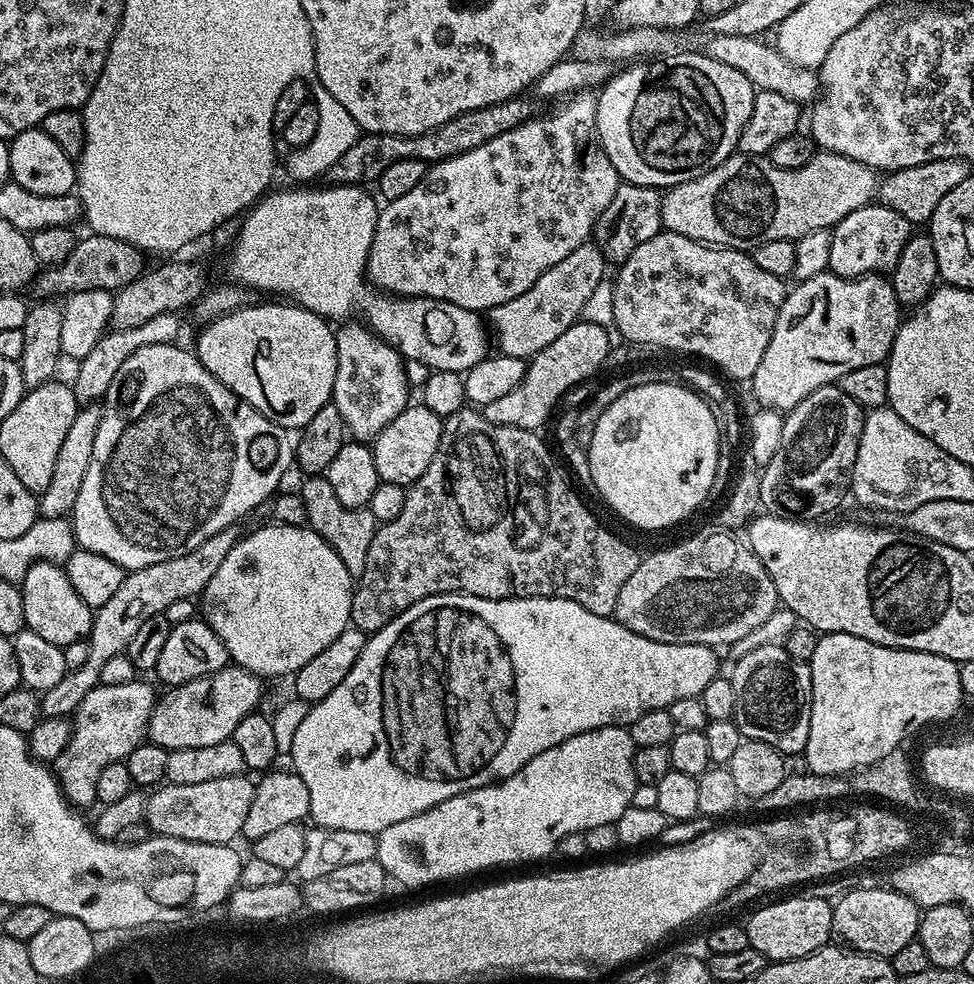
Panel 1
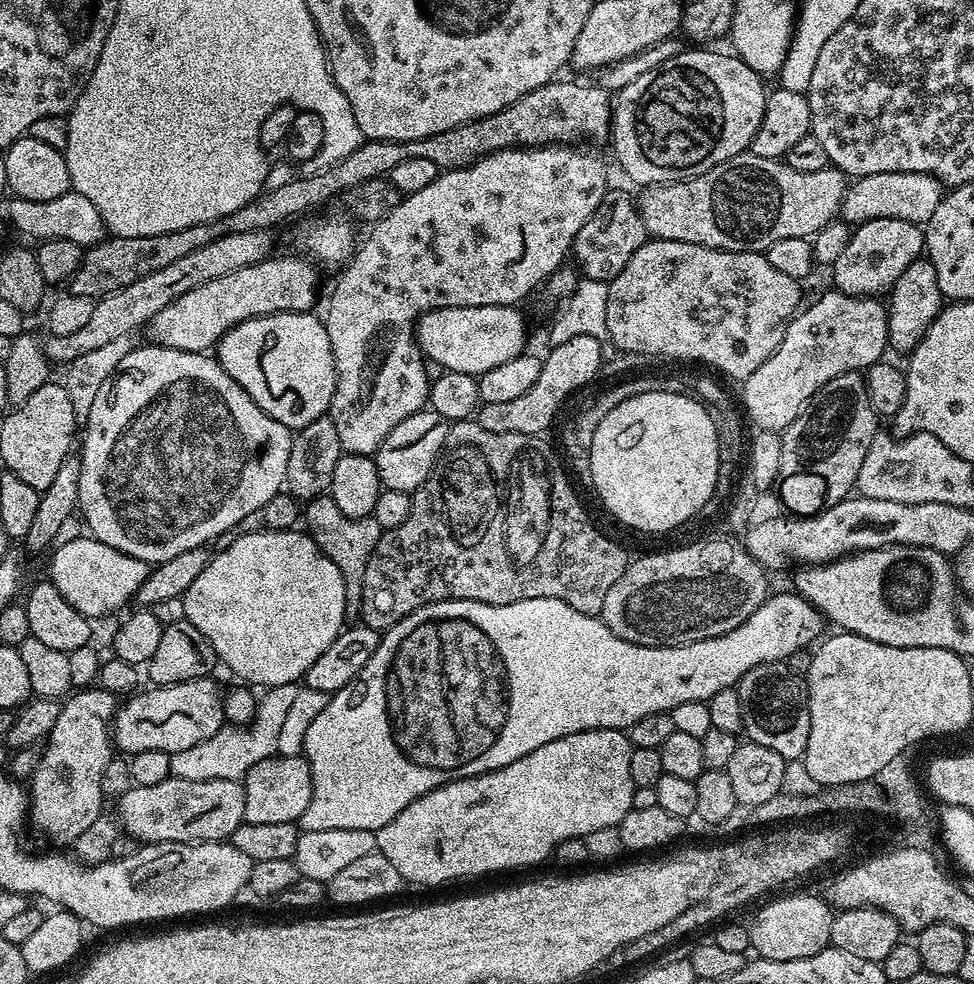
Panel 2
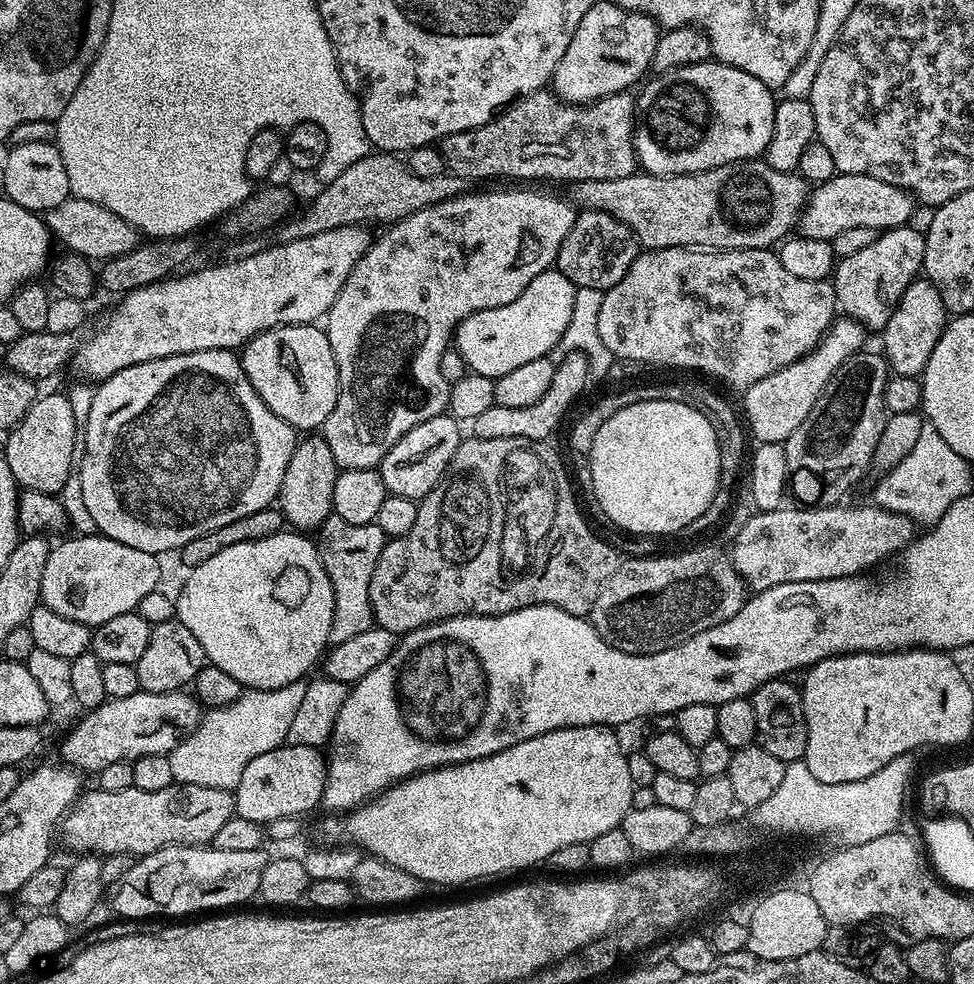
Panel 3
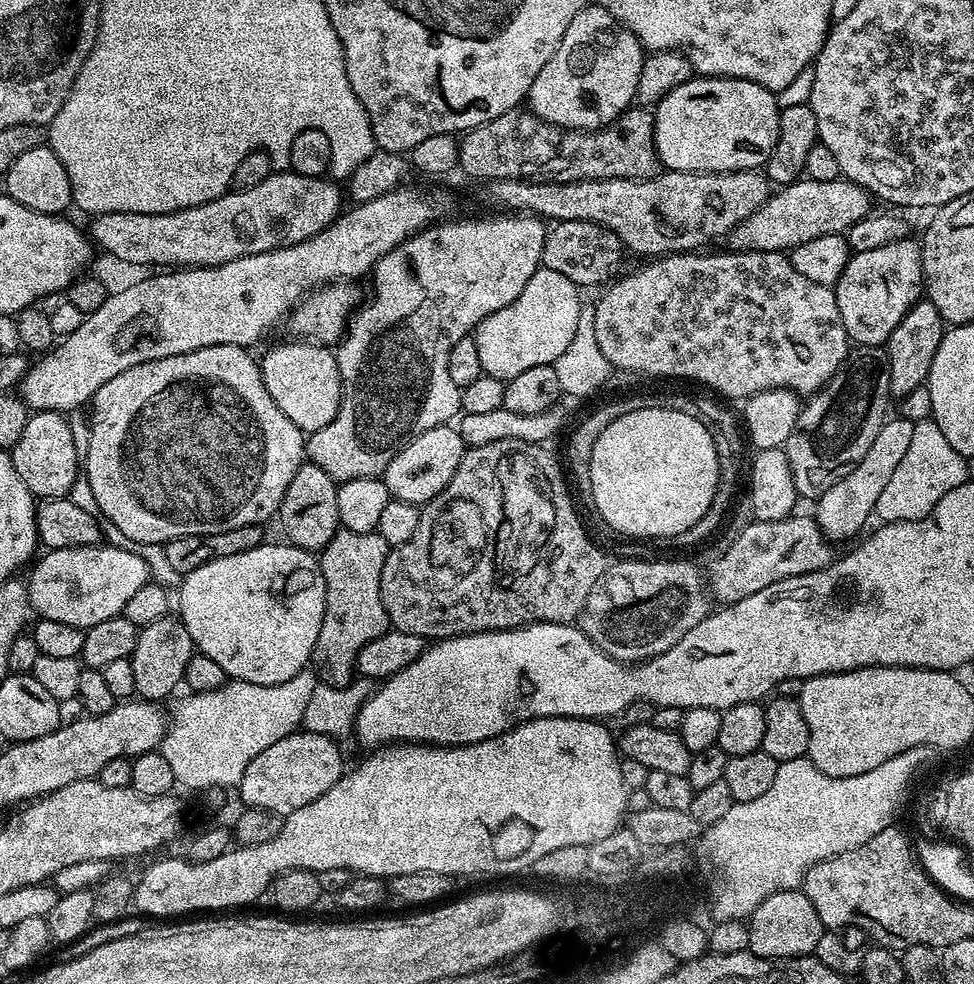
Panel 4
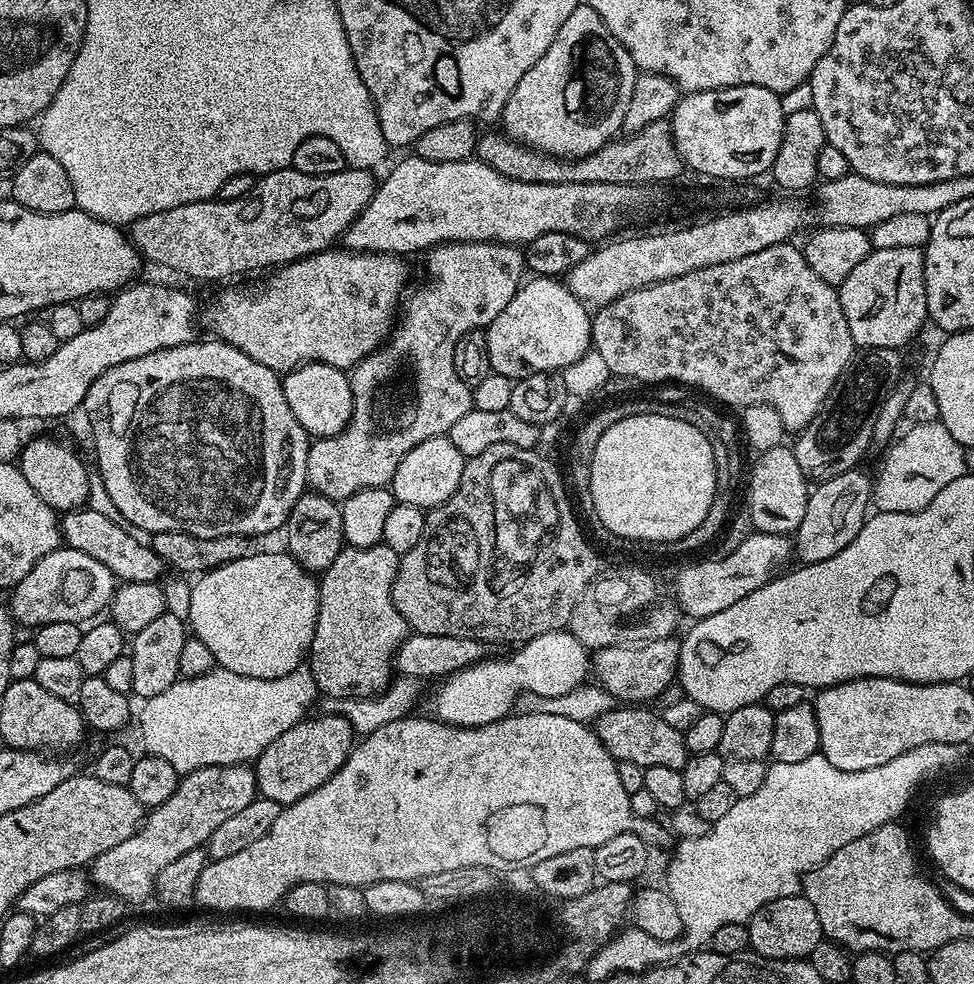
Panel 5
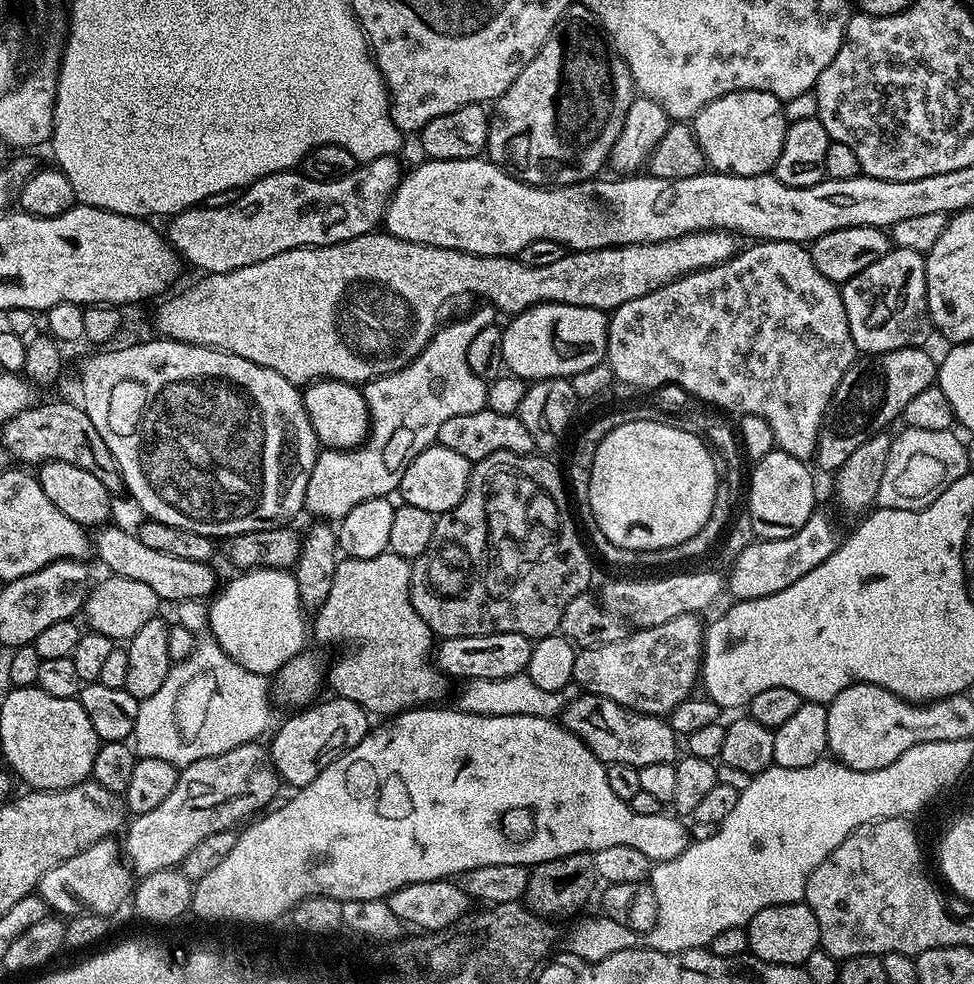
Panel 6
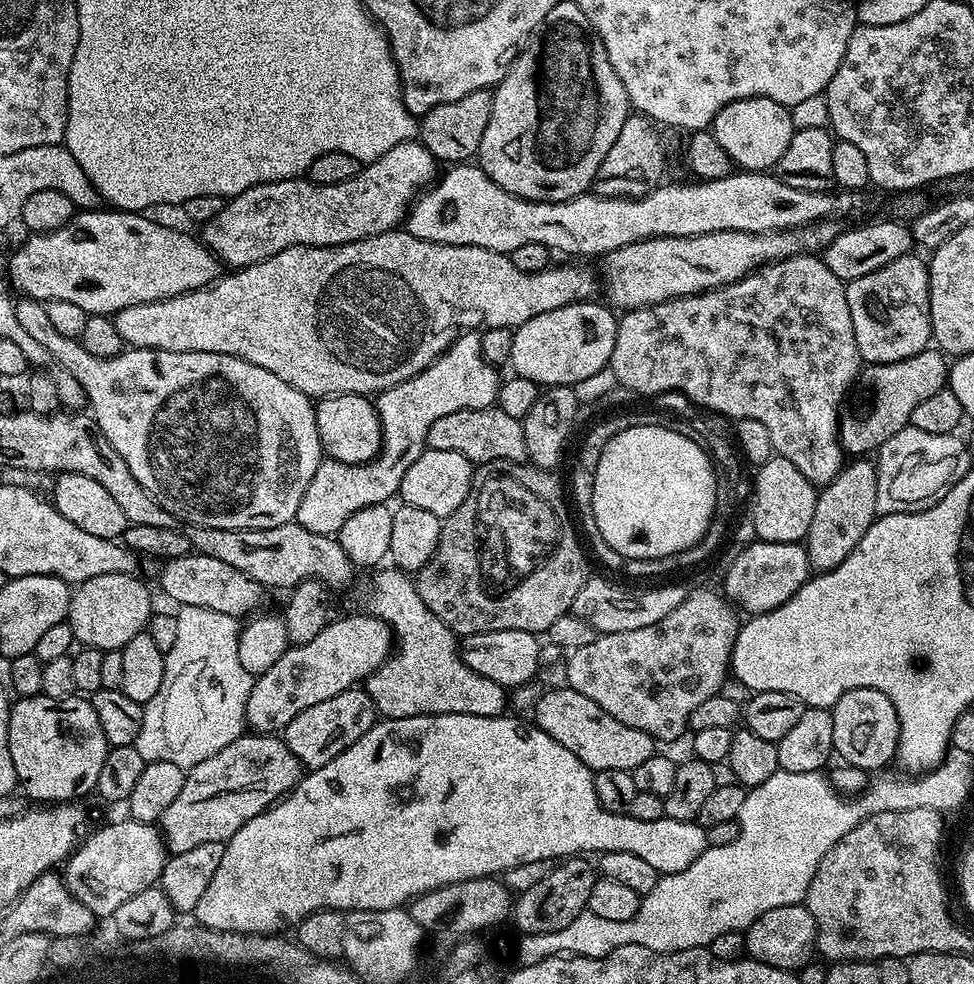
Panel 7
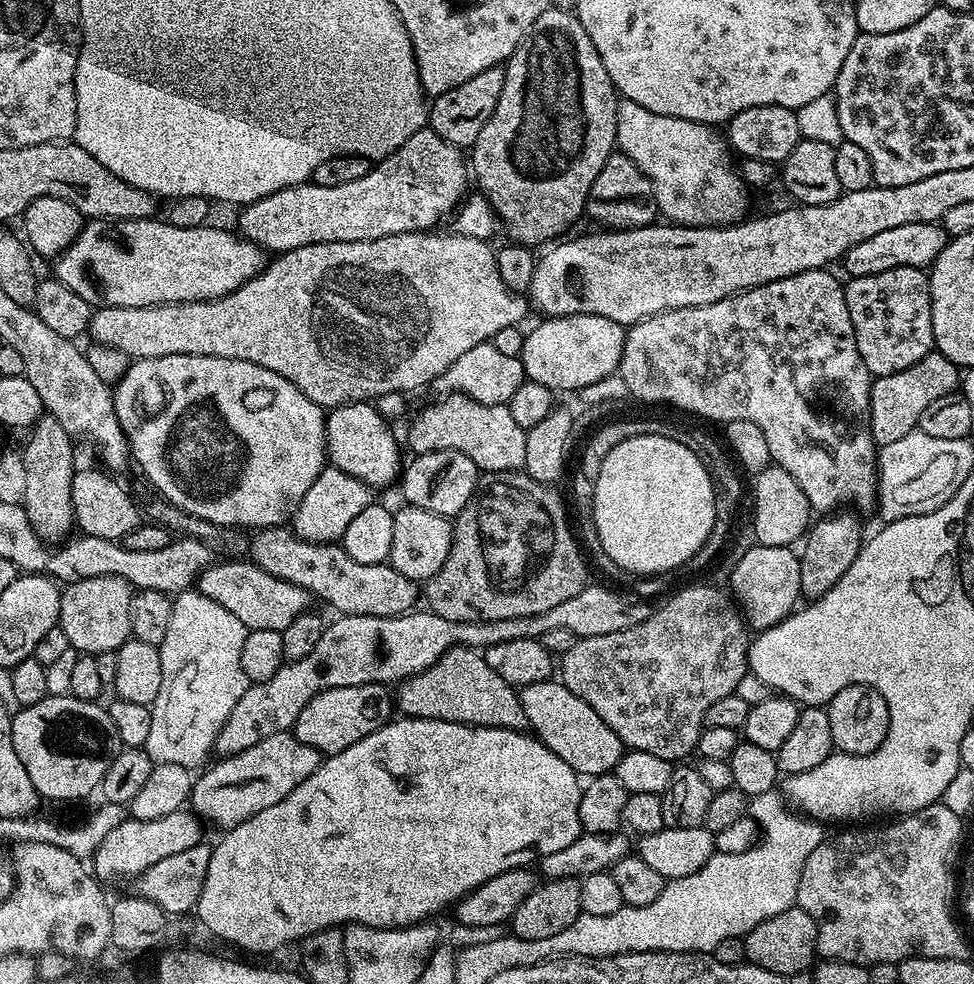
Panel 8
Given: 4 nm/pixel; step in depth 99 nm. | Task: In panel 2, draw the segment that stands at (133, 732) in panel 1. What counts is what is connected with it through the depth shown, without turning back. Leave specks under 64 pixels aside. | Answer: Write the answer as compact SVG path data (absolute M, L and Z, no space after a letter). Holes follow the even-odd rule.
M89 686L73 691L60 705L58 722L43 741L38 770L34 770L30 781L30 824L42 835L56 844L71 846L78 834L83 834L104 811L106 797L102 794L100 783L102 773L114 758L113 724L118 707L118 698L99 686Z

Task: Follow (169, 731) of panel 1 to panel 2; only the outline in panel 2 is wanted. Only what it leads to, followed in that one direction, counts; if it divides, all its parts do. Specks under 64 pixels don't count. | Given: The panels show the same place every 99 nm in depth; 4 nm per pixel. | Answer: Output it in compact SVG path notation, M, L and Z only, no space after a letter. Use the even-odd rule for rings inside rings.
M203 676L181 684L165 684L141 690L125 699L114 717L114 744L124 754L142 750L181 752L206 742L225 727L222 688Z

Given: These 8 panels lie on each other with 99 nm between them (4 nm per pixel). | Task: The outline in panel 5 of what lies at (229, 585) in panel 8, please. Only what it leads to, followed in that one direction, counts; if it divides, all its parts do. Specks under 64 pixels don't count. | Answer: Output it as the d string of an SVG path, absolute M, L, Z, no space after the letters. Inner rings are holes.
M85 506L75 512L65 512L59 517L60 538L67 547L82 550L106 566L116 576L117 581L125 584L134 582L156 582L166 572L166 565L160 561L158 554L147 544L142 544L121 521L111 521L103 514Z

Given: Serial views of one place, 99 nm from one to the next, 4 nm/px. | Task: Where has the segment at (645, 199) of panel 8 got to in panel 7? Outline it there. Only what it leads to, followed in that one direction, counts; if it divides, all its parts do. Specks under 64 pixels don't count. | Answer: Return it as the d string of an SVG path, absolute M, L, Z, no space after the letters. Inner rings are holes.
M639 114L629 115L627 122L622 126L622 134L618 134L614 146L610 146L606 158L602 158L602 166L598 166L594 185L595 195L633 200L659 188L665 179L664 144L660 141L659 131L661 132L661 129L648 117Z

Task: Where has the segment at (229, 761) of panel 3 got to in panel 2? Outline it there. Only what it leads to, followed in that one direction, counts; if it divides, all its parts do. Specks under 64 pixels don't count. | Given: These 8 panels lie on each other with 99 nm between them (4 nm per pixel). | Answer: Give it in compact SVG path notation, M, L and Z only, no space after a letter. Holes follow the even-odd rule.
M299 683L269 688L259 697L256 705L256 716L247 726L225 726L218 734L214 734L206 742L194 746L190 750L172 753L172 776L177 780L240 780L243 773L248 771L248 765L254 762L262 762L262 758L270 758L277 755L276 743L278 734L281 733L285 723L286 714L293 705L301 688Z

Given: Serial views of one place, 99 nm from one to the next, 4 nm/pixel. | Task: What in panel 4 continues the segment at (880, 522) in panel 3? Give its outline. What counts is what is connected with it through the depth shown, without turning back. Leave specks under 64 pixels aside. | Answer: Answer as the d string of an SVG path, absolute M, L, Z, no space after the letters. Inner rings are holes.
M793 514L781 520L753 519L752 524L746 526L746 530L742 530L742 534L734 541L734 546L730 546L730 550L719 553L713 559L716 561L706 568L706 583L711 595L715 599L717 596L721 605L727 606L734 602L742 602L742 598L750 598L750 594L758 594L758 590L766 590L766 586L774 586L774 582L782 582L786 578L794 578L798 574L806 574L814 570L822 570L827 564L832 563L834 559L833 545L828 537L816 525L815 519L811 515L800 515Z

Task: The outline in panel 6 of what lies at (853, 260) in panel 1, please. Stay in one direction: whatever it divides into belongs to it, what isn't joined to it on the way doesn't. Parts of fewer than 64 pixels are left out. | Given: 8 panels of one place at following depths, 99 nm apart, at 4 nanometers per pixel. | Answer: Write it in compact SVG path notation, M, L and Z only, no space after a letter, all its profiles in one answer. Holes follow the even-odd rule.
M893 247L878 262L866 266L862 274L854 274L842 285L846 322L850 322L857 353L875 354L929 343L928 335L933 335L934 329L928 309L924 261L919 252Z

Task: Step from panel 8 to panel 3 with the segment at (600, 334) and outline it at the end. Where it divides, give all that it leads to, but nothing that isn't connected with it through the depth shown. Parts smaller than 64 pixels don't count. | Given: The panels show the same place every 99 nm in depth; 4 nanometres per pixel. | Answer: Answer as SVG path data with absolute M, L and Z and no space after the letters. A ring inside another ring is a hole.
M549 270L538 274L538 278L534 278L534 282L530 282L514 302L470 314L470 318L463 320L454 333L454 347L464 359L465 369L496 381L502 374L510 374L510 370L523 366L525 362L548 356L562 334L566 334L566 326L570 326L576 290L570 278Z

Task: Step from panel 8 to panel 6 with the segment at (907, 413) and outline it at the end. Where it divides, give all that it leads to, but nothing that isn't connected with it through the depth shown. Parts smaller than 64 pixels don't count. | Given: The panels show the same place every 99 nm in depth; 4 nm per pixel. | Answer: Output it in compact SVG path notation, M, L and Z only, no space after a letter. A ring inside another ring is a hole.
M921 346L864 354L849 366L846 374L842 374L842 382L838 382L838 390L834 390L834 394L830 398L824 421L820 427L814 457L814 464L817 469L820 467L822 471L828 472L828 474L836 473L842 466L842 462L846 462L846 458L850 458L850 454L854 454L854 450L858 446L862 446L862 442L866 442L866 438L885 431L889 426L892 426L888 424L894 423L895 420L897 423L903 417L906 405L921 390L926 390L931 384L937 383L938 360L937 357L932 357L927 352L928 350L927 347Z

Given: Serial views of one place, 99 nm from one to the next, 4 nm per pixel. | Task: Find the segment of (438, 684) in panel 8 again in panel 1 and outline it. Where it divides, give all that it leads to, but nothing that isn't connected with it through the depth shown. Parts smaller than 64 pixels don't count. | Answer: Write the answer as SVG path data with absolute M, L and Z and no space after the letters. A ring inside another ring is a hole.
M312 474L301 488L298 495L302 498L302 506L306 506L307 527L317 532L332 547L334 554L342 558L342 566L354 578L362 574L366 566L366 550L370 550L370 542L374 542L374 534L378 527L374 514L366 508L347 508L338 502L338 497L331 488L327 475Z

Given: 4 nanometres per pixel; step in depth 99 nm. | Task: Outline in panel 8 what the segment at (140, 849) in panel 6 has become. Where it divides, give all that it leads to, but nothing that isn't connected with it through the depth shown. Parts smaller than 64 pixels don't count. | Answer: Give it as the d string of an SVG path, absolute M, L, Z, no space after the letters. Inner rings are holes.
M291 731L270 734L270 738L262 738L262 742L250 746L250 750L217 759L217 764L209 763L195 777L191 811L197 813L201 821L217 824L220 830L233 828L246 822L246 818L254 818L258 810L266 810L266 806L282 802L294 786L306 782L306 778L318 770L321 759L322 754L314 750L314 746L298 742Z

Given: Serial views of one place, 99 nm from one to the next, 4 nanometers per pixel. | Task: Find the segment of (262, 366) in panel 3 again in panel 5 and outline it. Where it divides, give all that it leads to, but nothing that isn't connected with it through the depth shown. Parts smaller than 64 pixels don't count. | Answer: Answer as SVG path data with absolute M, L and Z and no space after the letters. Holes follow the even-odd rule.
M302 364L293 368L282 380L286 402L298 418L300 425L308 431L309 437L319 438L321 436L333 436L338 434L350 422L352 417L352 381L349 373L342 368L335 368L329 364Z

